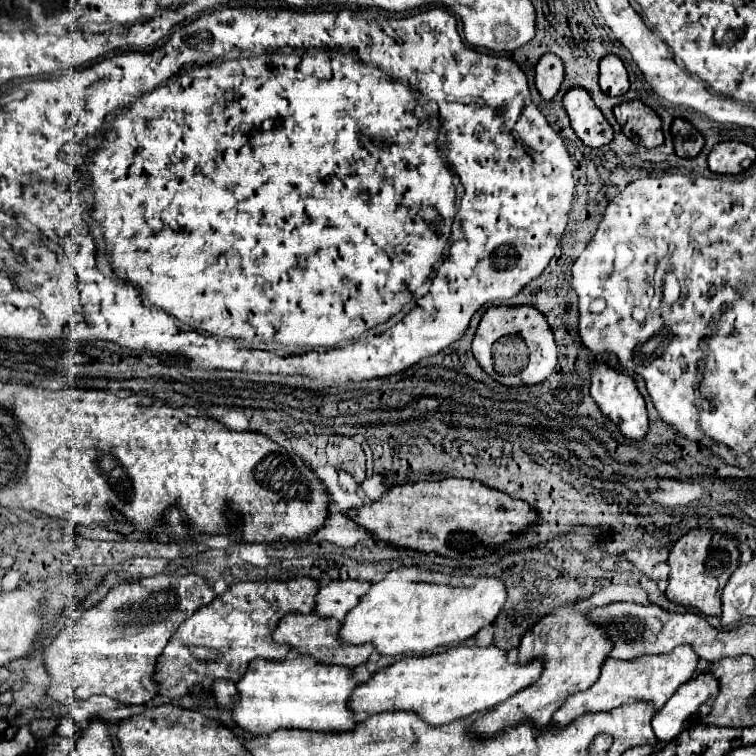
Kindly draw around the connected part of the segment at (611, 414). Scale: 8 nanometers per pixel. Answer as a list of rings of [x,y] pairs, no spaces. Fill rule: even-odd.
[[[593,363],[591,365],[591,397],[595,399],[599,409],[621,429],[625,437],[637,439],[637,441],[645,437],[645,431],[649,427],[645,399],[639,393],[635,381],[627,373],[621,373],[607,363]]]

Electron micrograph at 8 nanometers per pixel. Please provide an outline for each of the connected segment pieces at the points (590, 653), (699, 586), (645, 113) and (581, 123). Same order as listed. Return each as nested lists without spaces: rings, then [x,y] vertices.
[[[577,601],[559,605],[553,613],[541,617],[523,637],[519,645],[519,661],[529,663],[535,657],[545,659],[543,673],[537,683],[521,689],[517,695],[513,695],[509,701],[497,705],[495,709],[481,713],[481,717],[475,717],[471,731],[477,735],[493,735],[503,731],[509,725],[515,725],[523,719],[529,719],[537,723],[539,727],[545,727],[551,723],[553,713],[563,705],[563,701],[583,689],[589,689],[599,679],[599,669],[603,661],[609,657],[613,649],[613,643],[607,639],[605,629],[601,625],[589,621],[587,611],[577,609]]]
[[[695,527],[675,541],[669,553],[669,585],[667,599],[699,609],[705,615],[721,615],[721,591],[733,571],[739,567],[739,541],[733,535],[727,535],[719,529],[701,529]]]
[[[633,99],[633,101],[619,103],[613,111],[615,111],[617,123],[621,125],[621,131],[633,143],[643,145],[643,147],[657,147],[663,143],[661,119],[643,101]]]
[[[571,87],[563,97],[563,107],[569,113],[571,127],[587,147],[599,149],[613,139],[613,127],[583,87]]]

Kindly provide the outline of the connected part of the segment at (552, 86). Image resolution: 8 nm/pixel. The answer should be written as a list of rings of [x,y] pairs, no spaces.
[[[545,53],[535,65],[535,85],[543,99],[553,99],[563,81],[563,63],[555,53]]]

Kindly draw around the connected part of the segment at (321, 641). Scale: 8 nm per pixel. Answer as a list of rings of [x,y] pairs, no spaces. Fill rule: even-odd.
[[[287,613],[281,619],[279,627],[275,629],[273,639],[277,639],[279,643],[289,643],[299,653],[309,653],[321,663],[345,665],[345,667],[357,667],[357,665],[365,663],[369,659],[369,655],[375,651],[375,645],[373,643],[363,643],[363,645],[341,643],[339,629],[341,629],[341,621],[337,621],[333,617],[321,617],[317,613],[307,613],[307,615],[303,615],[303,613]]]

